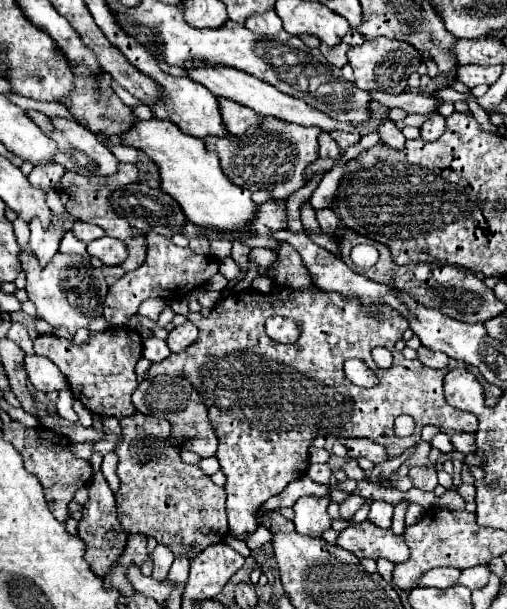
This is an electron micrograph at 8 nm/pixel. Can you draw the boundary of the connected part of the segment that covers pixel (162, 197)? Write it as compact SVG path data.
M140 182L128 184L120 190L114 190L108 200L110 200L114 212L118 216L126 218L128 224L132 228L140 230L142 234L154 230L154 232L160 232L166 238L172 238L174 234L178 234L182 230L182 224L186 224L186 214L182 212L178 202L172 196L168 196L166 192L162 192L158 188L150 188L148 184L140 184Z

